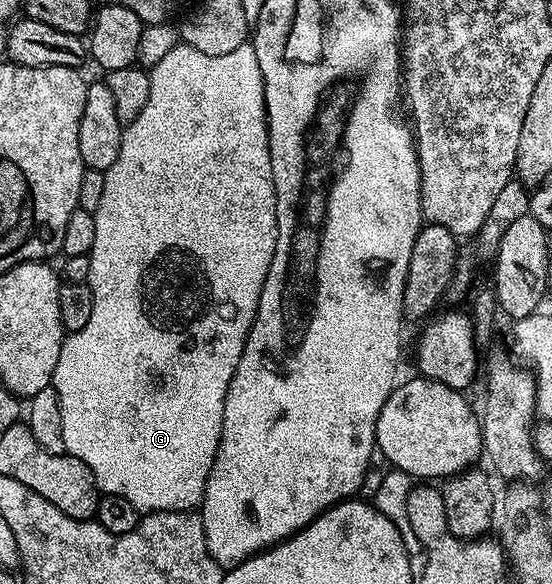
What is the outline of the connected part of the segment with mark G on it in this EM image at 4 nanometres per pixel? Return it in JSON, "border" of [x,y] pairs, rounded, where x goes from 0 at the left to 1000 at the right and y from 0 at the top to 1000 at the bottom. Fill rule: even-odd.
{"border":[[[326,74],[290,108],[270,120],[272,154],[268,156],[268,176],[261,176],[261,190],[254,190],[254,204],[246,204],[221,223],[221,243],[217,245],[217,265],[210,265],[210,279],[196,286],[190,295],[188,330],[181,339],[181,351],[168,365],[174,375],[174,411],[167,416],[163,432],[163,478],[161,491],[167,498],[167,541],[159,553],[143,570],[129,570],[118,579],[109,594],[109,615],[101,615],[101,635],[94,654],[101,676],[109,683],[109,731],[116,738],[116,765],[120,776],[136,789],[152,793],[163,808],[163,818],[178,830],[179,846],[217,848],[239,861],[259,880],[288,878],[290,875],[351,875],[364,866],[366,849],[373,844],[377,813],[384,807],[384,793],[395,777],[395,760],[402,750],[402,726],[406,724],[406,683],[413,676],[413,663],[420,656],[420,642],[435,622],[435,608],[446,592],[446,577],[460,551],[460,541],[471,519],[471,498],[478,491],[478,478],[486,471],[486,457],[493,450],[493,437],[500,430],[500,402],[504,384],[500,382],[500,320],[493,300],[493,272],[486,252],[486,211],[482,209],[482,178],[478,176],[478,135],[471,128],[471,108],[464,108],[464,87],[458,75],[444,74],[418,87],[413,94],[370,94],[364,87],[339,82]]]}

